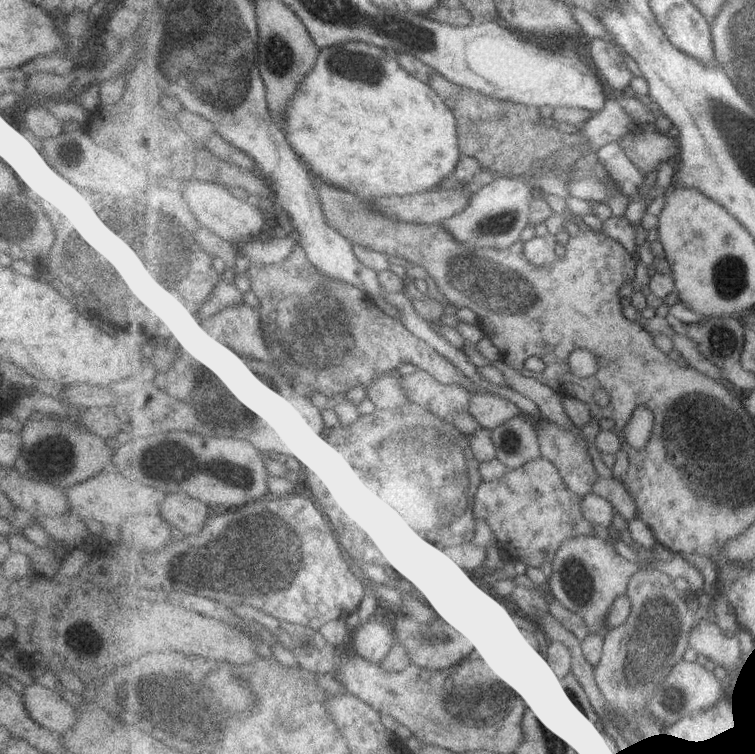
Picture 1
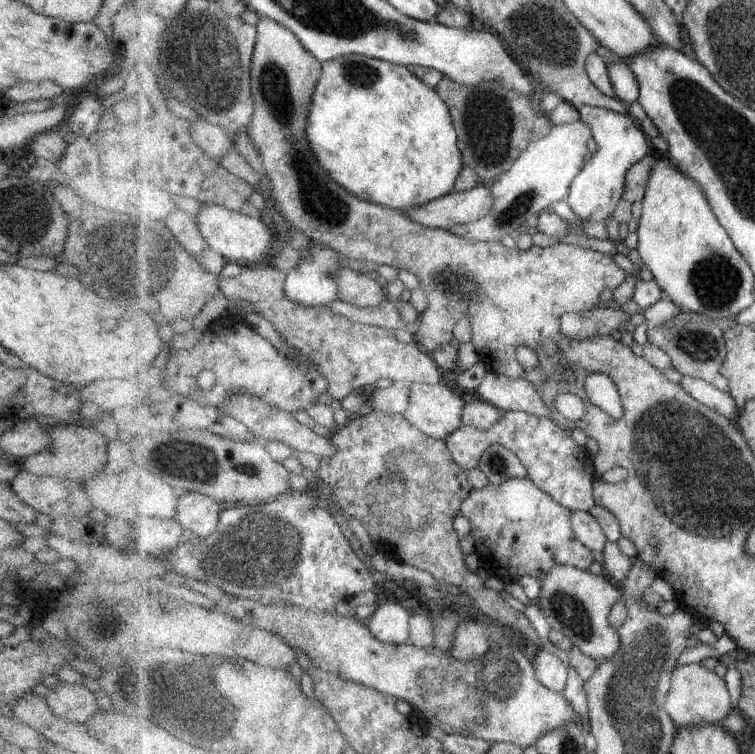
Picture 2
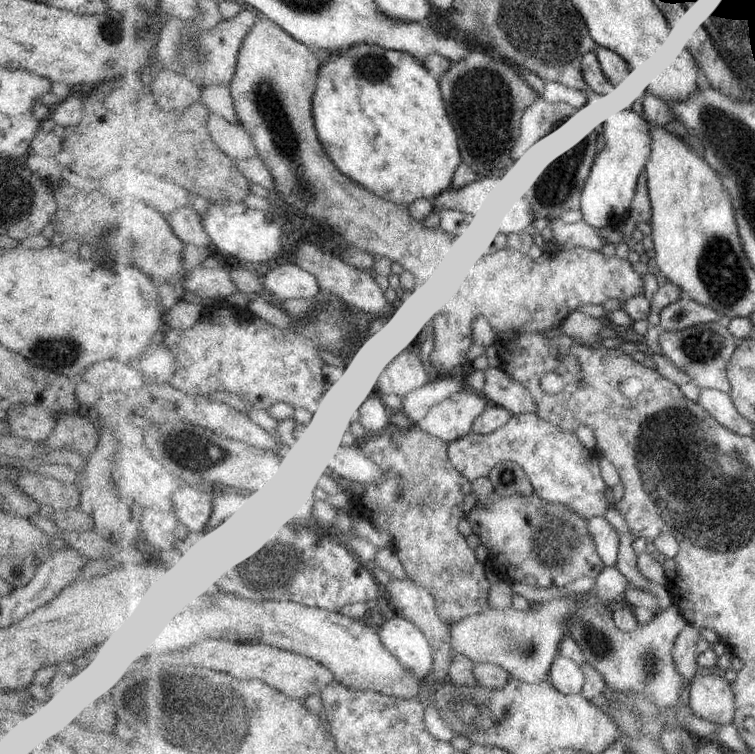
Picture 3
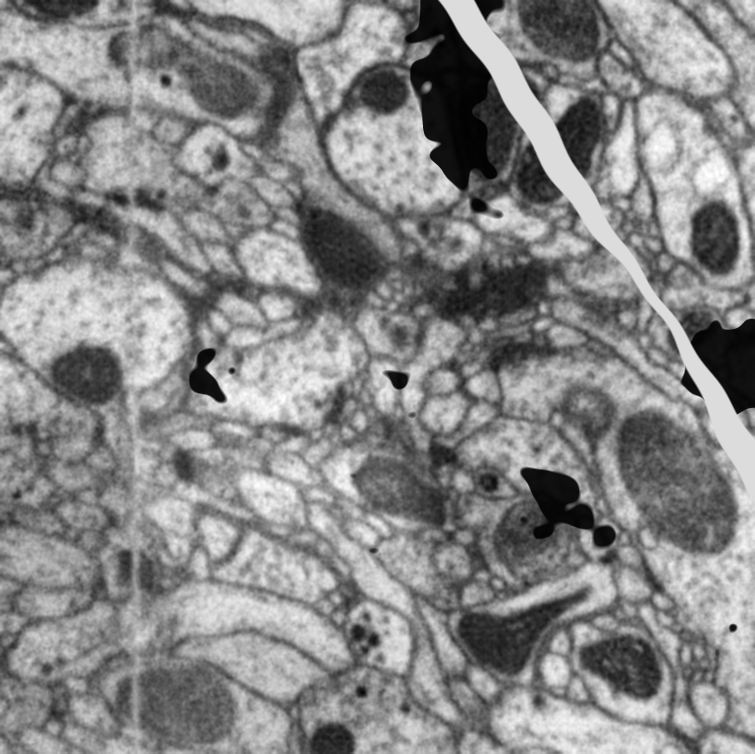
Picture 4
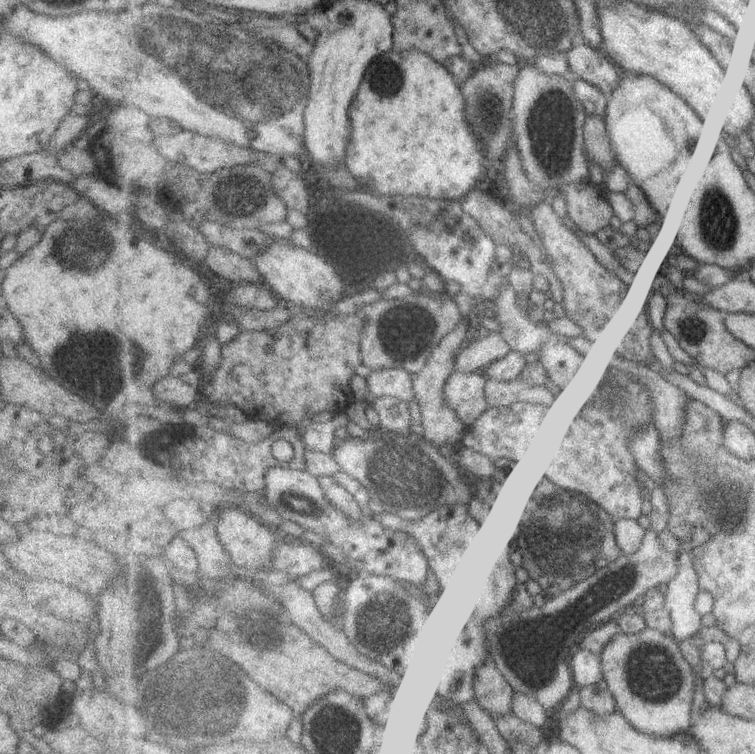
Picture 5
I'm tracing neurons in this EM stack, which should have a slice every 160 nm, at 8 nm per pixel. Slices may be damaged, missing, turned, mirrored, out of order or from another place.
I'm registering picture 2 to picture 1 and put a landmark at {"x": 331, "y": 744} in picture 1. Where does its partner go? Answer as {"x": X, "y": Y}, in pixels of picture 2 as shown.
{"x": 340, "y": 735}

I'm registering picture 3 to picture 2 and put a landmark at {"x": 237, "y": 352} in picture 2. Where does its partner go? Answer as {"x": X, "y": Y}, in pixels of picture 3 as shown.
{"x": 222, "y": 338}

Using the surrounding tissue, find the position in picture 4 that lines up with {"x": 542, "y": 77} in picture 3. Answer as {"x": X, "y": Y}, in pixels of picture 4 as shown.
{"x": 562, "y": 77}

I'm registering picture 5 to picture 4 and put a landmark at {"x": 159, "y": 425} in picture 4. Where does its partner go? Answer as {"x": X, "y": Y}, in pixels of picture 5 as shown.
{"x": 155, "y": 416}

